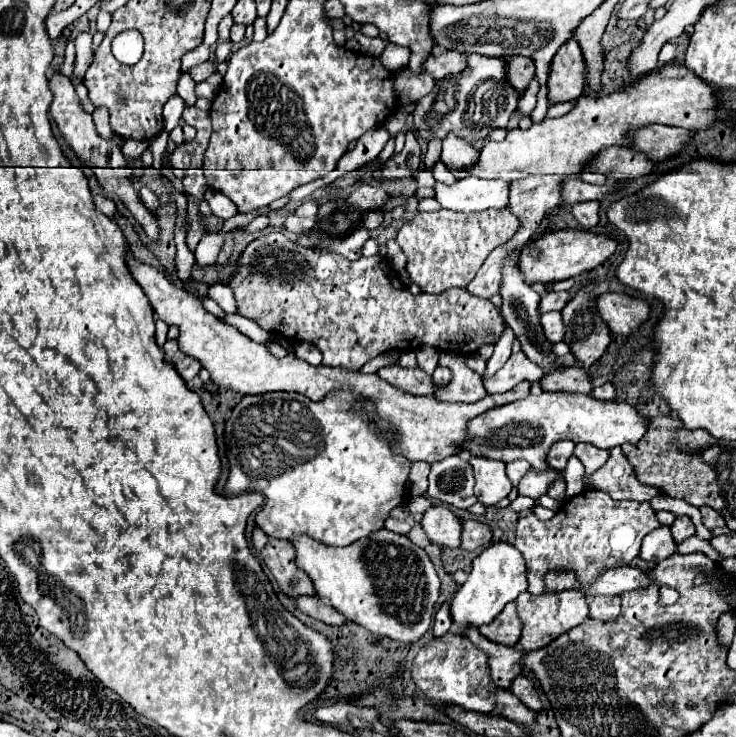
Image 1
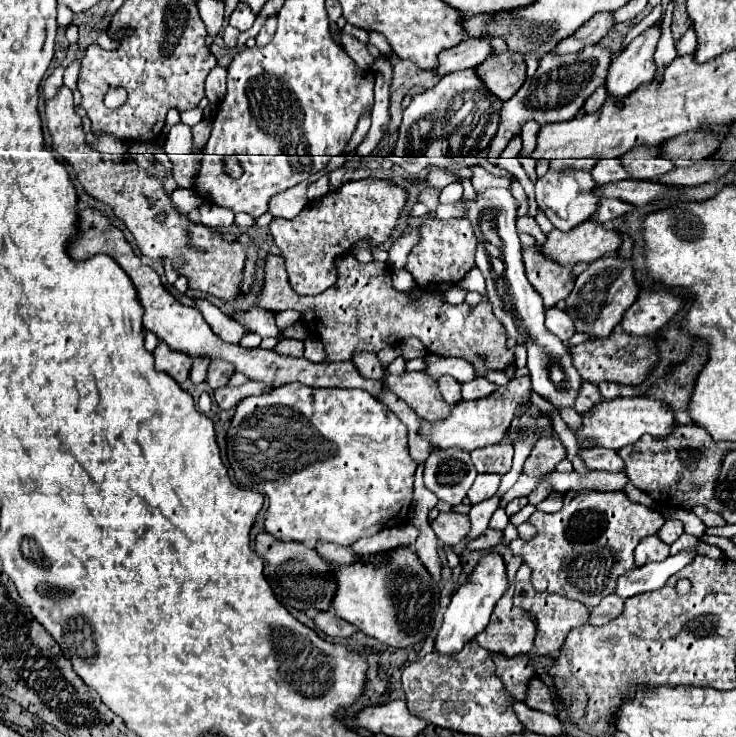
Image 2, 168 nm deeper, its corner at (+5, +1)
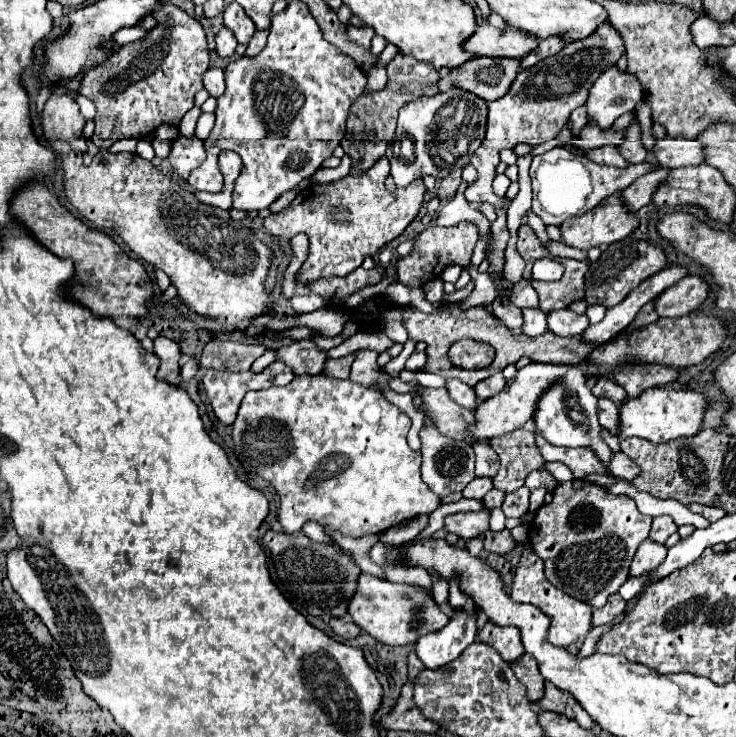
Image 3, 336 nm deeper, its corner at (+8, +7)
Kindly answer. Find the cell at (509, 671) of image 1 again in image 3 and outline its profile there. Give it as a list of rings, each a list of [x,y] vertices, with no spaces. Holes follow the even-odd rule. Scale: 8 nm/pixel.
[[[524,654],[522,658],[514,660],[512,664],[512,672],[518,676],[518,680],[526,686],[526,696],[530,702],[536,702],[542,698],[542,688],[544,688],[544,680],[542,674],[538,672],[538,664],[534,664],[534,658],[530,654]]]

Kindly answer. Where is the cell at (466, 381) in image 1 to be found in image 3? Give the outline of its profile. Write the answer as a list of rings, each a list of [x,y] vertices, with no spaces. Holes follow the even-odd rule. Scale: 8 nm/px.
[[[494,374],[494,376],[490,376],[490,378],[482,380],[480,384],[476,384],[476,386],[474,386],[476,398],[478,398],[478,400],[486,400],[486,398],[490,398],[490,396],[498,394],[498,392],[504,388],[504,384],[506,384],[506,380],[502,378],[502,374]]]

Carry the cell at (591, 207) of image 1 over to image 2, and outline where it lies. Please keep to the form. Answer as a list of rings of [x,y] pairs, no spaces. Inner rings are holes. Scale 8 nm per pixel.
[[[603,198],[601,200],[601,206],[597,208],[597,214],[593,214],[591,220],[597,220],[597,222],[609,222],[609,220],[615,220],[619,218],[621,214],[627,214],[631,212],[635,206],[625,202],[625,200],[619,200],[619,198]]]

